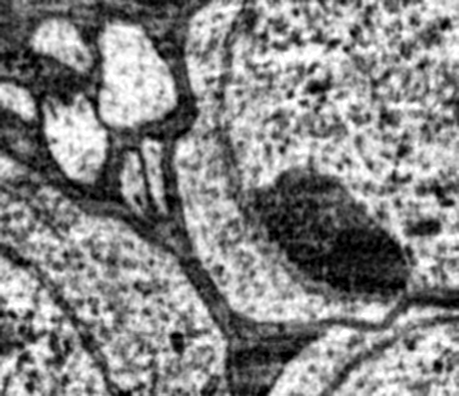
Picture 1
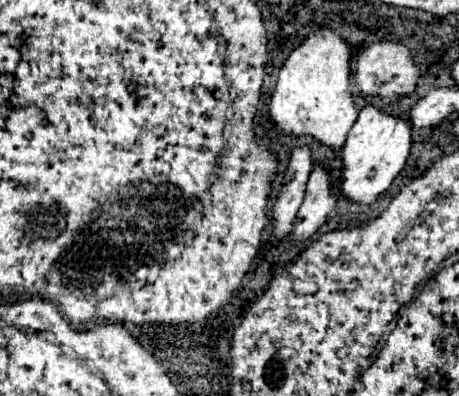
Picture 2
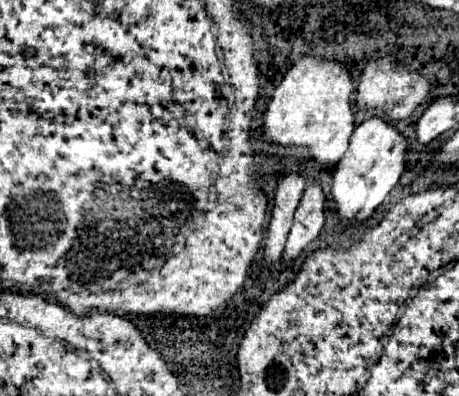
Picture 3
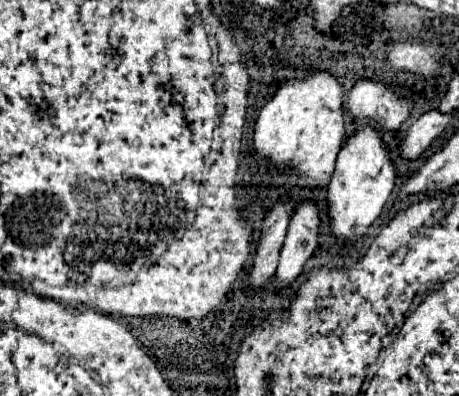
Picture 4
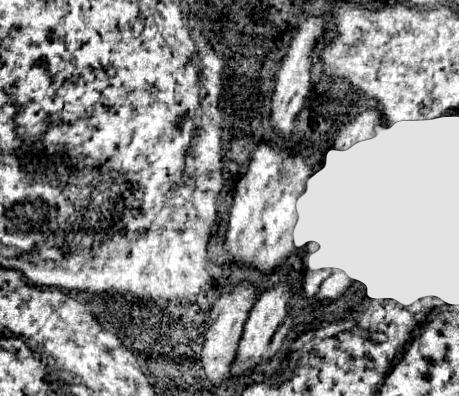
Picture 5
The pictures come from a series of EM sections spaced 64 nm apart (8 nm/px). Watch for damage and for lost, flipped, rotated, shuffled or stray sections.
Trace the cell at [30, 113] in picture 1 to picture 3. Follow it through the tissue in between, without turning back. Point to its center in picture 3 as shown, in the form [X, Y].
[445, 112]

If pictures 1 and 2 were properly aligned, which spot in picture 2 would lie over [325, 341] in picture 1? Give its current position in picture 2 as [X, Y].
[128, 348]

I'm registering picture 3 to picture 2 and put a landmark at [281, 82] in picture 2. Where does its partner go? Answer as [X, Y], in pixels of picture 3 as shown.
[284, 83]

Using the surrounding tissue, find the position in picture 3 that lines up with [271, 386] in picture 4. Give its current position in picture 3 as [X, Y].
[277, 386]

